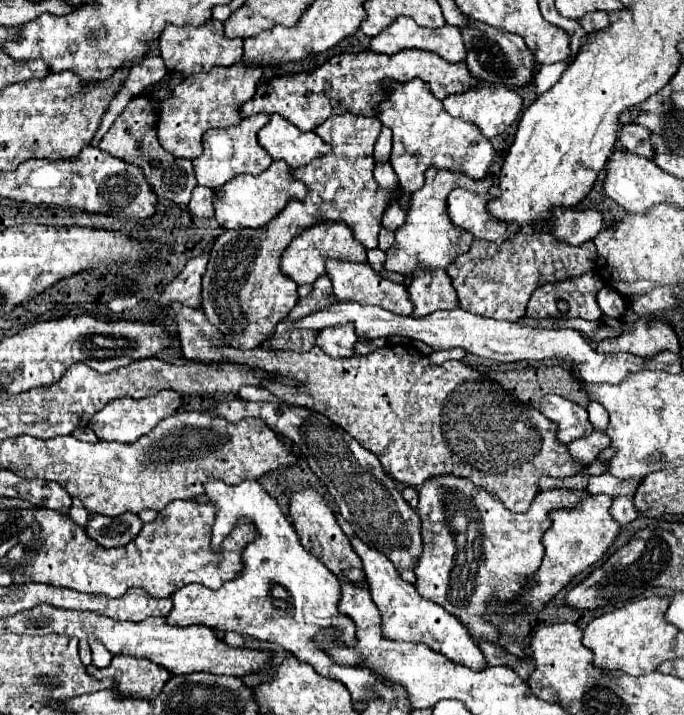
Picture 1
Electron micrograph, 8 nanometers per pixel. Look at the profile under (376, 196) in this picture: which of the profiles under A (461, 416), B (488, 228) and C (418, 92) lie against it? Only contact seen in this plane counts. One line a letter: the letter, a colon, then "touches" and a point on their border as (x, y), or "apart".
A: touches (224, 335)
B: apart
C: touches (380, 120)

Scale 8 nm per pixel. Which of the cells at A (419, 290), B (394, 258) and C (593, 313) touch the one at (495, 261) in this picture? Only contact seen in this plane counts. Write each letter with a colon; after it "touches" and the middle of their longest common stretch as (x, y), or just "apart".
A: touches (453, 287)
B: touches (460, 255)
C: touches (553, 282)

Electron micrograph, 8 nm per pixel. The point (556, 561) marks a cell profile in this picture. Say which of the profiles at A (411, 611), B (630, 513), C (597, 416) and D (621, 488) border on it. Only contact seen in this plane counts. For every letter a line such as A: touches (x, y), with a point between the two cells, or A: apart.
A: apart
B: touches (612, 515)
C: apart
D: touches (600, 493)

